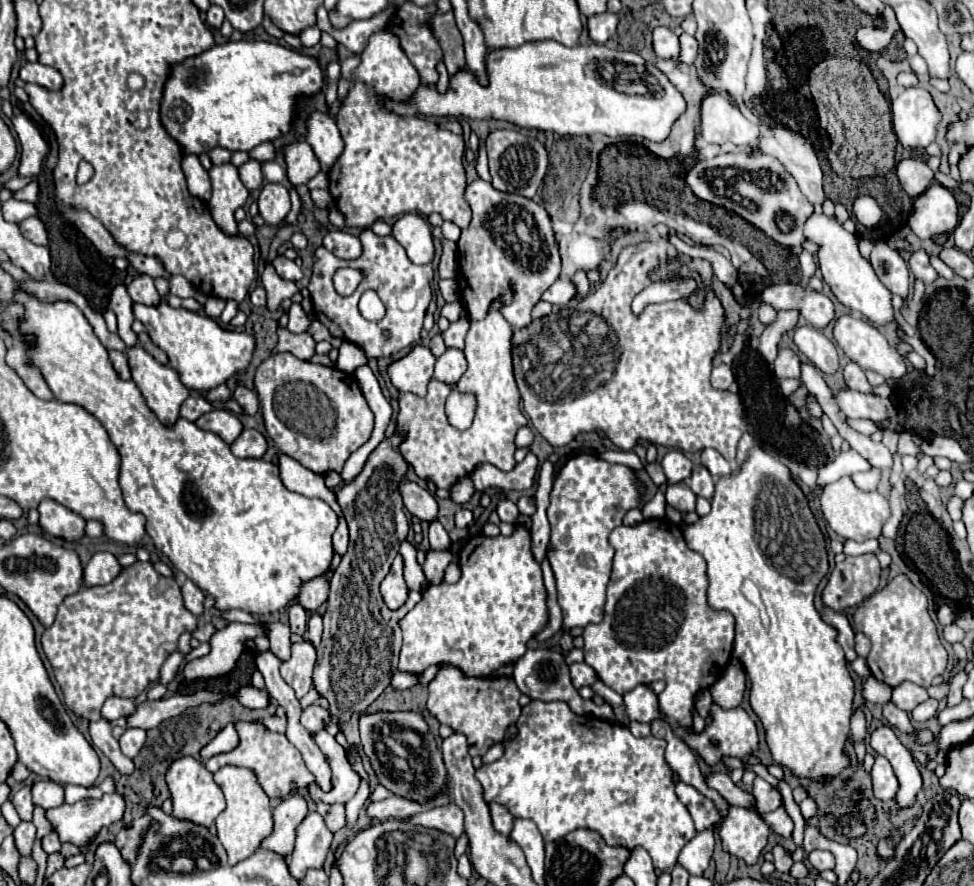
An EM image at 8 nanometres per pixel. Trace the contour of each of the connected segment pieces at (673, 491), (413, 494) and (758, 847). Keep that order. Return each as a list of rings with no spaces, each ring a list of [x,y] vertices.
[[[674,484],[665,492],[666,502],[681,513],[694,512],[696,496],[686,484]]]
[[[402,480],[398,484],[398,490],[402,494],[402,500],[404,500],[406,510],[412,516],[416,516],[418,520],[426,520],[426,522],[436,520],[438,504],[436,504],[436,498],[428,490],[424,490],[418,484],[408,482],[408,480]]]
[[[730,806],[728,824],[722,824],[720,830],[724,850],[746,860],[746,864],[754,864],[760,858],[768,834],[768,824],[756,812],[736,806]]]

